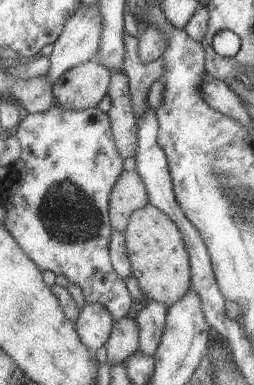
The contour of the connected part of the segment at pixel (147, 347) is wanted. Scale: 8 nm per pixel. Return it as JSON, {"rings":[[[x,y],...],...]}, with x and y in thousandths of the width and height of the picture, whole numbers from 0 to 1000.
{"rings":[[[579,782],[528,816],[547,855],[539,917],[602,925],[646,855],[657,803],[638,784]]]}

